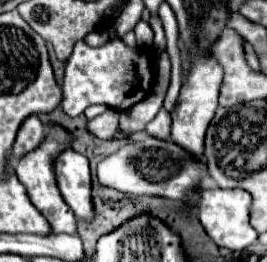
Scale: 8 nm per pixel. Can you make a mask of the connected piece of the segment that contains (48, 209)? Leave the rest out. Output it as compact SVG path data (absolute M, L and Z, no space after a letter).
M50 125L48 129L50 129L50 133L58 135L58 137L64 139L66 143L58 143L58 141L54 141L52 137L46 137L46 139L42 141L40 149L34 149L32 153L28 153L26 157L22 157L22 159L16 163L16 175L18 175L20 183L26 187L32 205L34 205L34 207L44 215L44 219L50 223L52 233L54 233L54 235L60 235L60 233L72 235L72 233L76 233L76 217L74 217L72 209L64 203L64 199L62 199L62 195L60 195L60 191L58 191L58 185L56 185L56 177L54 177L54 157L56 157L66 145L70 145L68 141L70 141L72 137L70 137L68 131L64 131L64 129L58 127L58 125Z

